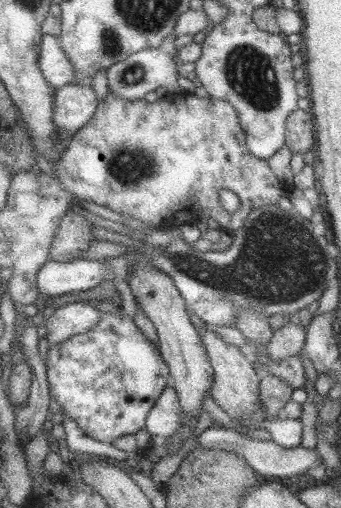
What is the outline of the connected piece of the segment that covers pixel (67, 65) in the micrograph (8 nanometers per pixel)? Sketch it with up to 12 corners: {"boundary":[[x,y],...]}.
{"boundary":[[42,34],[37,63],[55,90],[75,76],[53,35]]}

